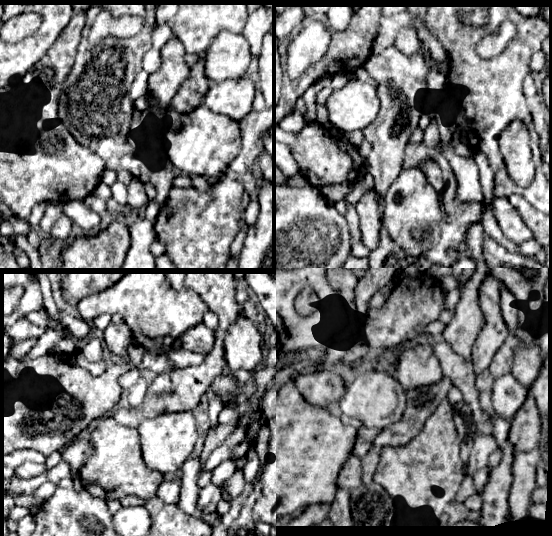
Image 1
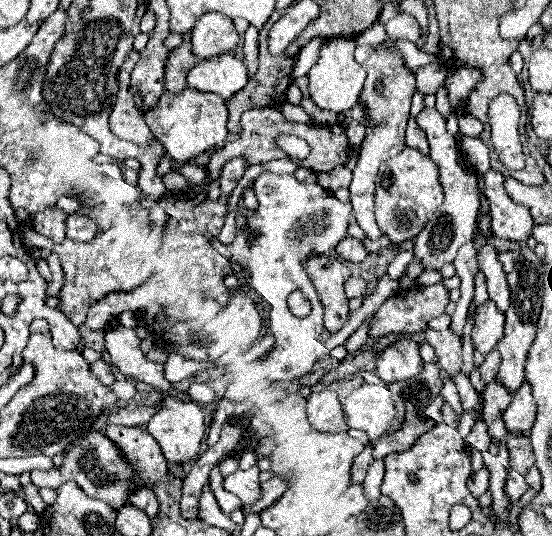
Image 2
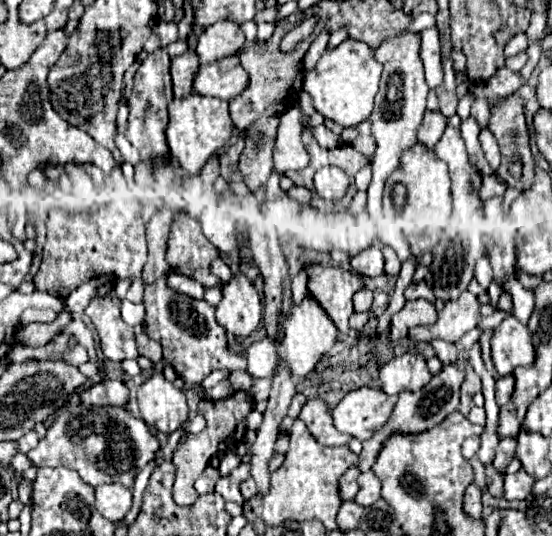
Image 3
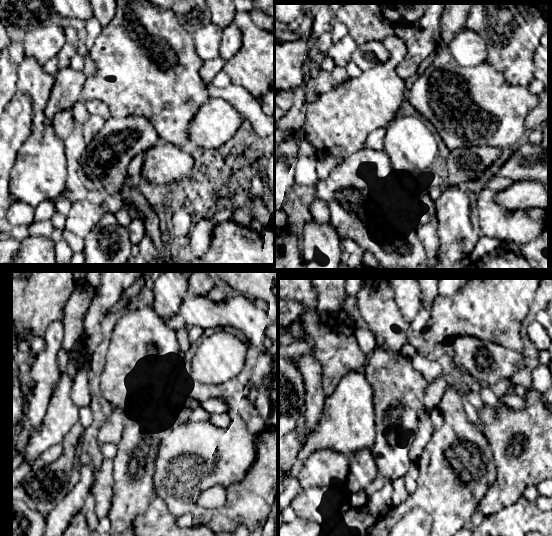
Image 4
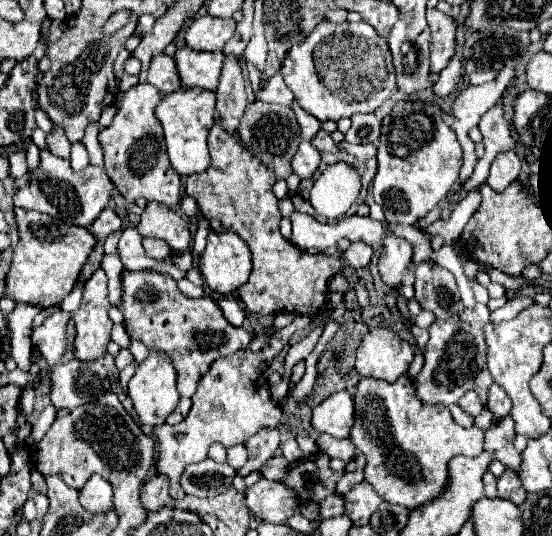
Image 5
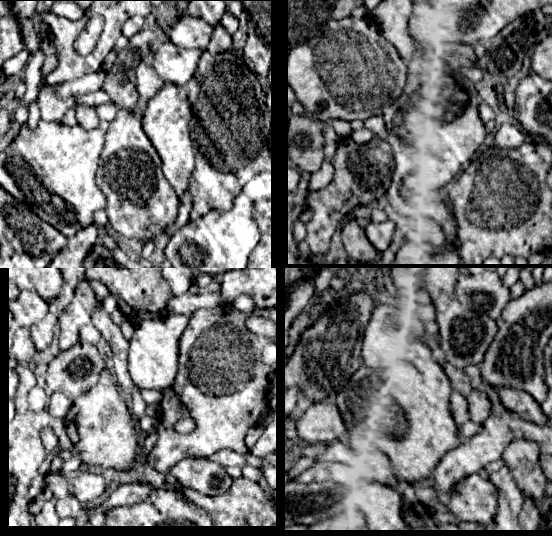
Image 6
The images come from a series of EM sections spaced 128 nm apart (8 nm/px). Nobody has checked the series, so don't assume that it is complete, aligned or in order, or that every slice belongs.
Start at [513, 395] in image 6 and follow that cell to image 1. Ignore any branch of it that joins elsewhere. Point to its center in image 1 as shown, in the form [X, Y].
[504, 359]

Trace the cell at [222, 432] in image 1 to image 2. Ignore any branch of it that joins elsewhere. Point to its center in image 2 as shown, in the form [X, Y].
[210, 512]

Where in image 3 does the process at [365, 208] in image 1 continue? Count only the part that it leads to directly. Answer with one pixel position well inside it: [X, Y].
[400, 108]

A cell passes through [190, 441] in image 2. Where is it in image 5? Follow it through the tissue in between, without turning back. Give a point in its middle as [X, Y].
[154, 393]

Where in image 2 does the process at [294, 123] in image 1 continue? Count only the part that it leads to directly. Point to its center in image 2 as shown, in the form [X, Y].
[294, 113]

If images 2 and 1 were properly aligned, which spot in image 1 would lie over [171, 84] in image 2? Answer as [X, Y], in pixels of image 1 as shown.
[179, 100]

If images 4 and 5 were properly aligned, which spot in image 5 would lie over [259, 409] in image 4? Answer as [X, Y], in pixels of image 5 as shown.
[290, 116]

